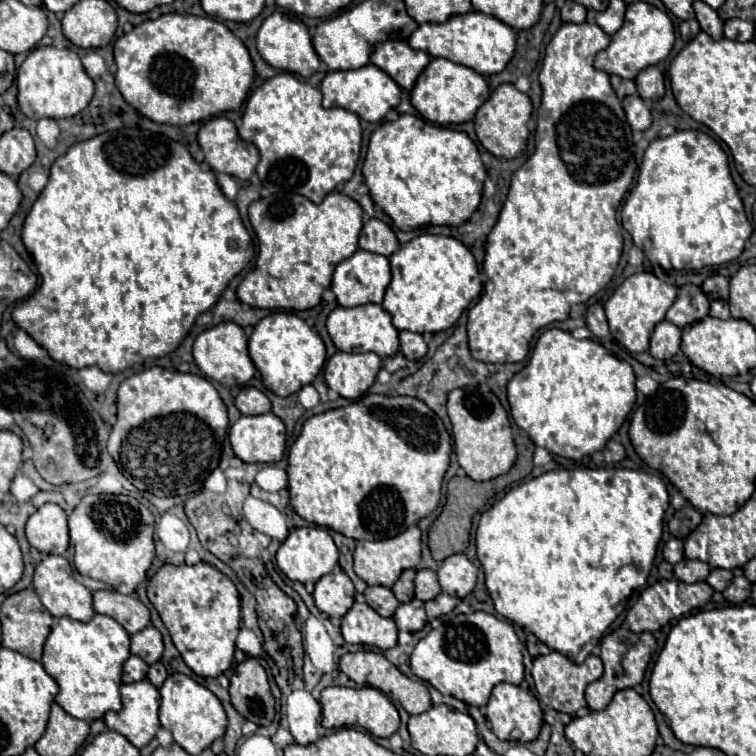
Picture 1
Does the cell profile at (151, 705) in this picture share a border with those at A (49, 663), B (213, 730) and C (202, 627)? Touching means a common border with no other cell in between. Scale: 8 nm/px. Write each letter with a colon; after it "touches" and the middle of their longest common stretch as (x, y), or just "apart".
A: touches (120, 701)
B: touches (158, 707)
C: apart

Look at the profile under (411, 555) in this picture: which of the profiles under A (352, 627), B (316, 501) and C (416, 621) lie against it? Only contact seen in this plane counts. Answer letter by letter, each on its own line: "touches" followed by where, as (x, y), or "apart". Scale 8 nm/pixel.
A: apart
B: touches (389, 537)
C: apart

